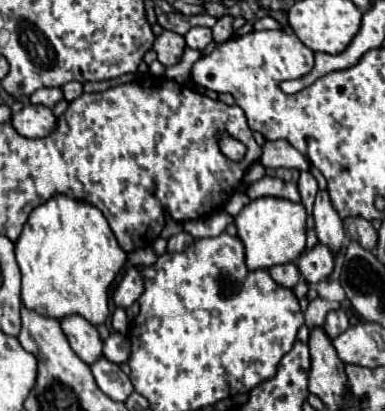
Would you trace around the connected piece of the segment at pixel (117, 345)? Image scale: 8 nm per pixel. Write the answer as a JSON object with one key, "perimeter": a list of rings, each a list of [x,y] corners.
{"perimeter":[[[111,333],[109,339],[103,343],[103,355],[111,363],[127,363],[131,353],[131,341],[123,333]]]}

